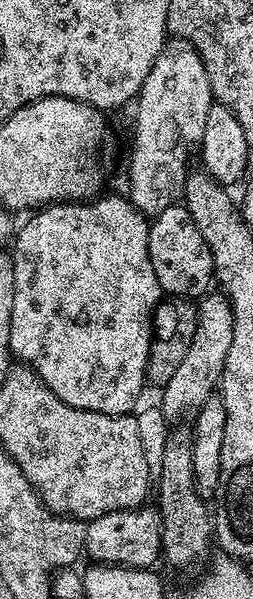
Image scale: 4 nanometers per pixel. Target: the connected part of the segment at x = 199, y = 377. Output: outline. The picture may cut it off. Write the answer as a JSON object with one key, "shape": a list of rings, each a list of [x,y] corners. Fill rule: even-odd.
{"shape":[[[221,291],[206,293],[197,305],[195,339],[191,339],[191,347],[187,347],[187,355],[179,366],[179,371],[175,371],[175,375],[171,375],[163,387],[162,393],[165,394],[161,397],[159,408],[166,422],[181,421],[187,416],[190,418],[205,406],[208,397],[214,396],[225,370],[227,351],[231,351],[232,338],[233,307],[229,304],[228,296]]]}

